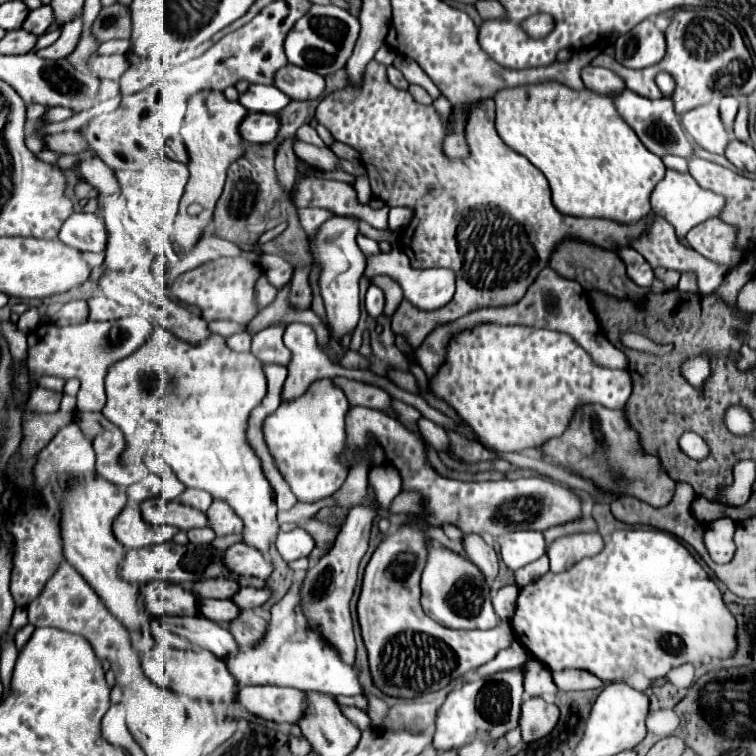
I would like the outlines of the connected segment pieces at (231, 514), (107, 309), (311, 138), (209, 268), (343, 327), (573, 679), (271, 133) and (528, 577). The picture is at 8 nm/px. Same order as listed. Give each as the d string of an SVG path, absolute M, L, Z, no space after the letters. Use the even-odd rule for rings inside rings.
M214 500L212 506L208 508L208 520L210 520L210 528L222 536L222 534L238 534L244 530L244 522L240 522L238 514L220 500Z
M106 296L90 298L88 306L90 306L90 320L114 320L124 314L124 312L118 312L116 308L112 308L114 304Z
M308 124L302 126L302 128L298 128L296 138L302 140L302 142L310 142L310 144L314 144L314 146L324 146L324 142L322 142L320 136L316 134L316 130L314 130L312 126L308 126Z
M218 258L208 262L206 266L184 272L174 280L172 292L178 300L186 304L194 304L202 310L204 320L234 320L238 324L248 322L254 314L254 282L262 274L260 266L246 262L244 258Z
M334 216L324 222L314 238L312 252L314 258L320 262L320 282L322 282L322 298L326 306L326 320L332 332L332 340L340 342L346 334L354 332L354 326L360 316L360 302L358 302L358 280L364 274L366 258L360 254L356 246L360 220L356 216Z
M560 670L560 672L552 672L554 684L558 686L558 690L594 690L594 688L602 688L602 680L584 672L584 670Z
M248 112L248 116L240 124L240 136L252 144L268 144L276 138L280 130L280 120L274 114L256 114Z
M542 556L542 558L538 558L536 562L530 562L528 566L516 570L516 572L514 572L514 578L516 578L516 584L518 584L518 586L526 586L526 584L534 582L538 576L546 574L546 572L548 572L548 558Z

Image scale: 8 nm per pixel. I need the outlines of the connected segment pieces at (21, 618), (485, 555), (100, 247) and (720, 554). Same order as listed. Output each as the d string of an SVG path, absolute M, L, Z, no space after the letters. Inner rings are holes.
M16 607L11 620L11 627L17 631L28 623L26 608Z
M464 534L462 546L464 546L464 552L468 554L468 558L484 572L486 580L492 580L498 574L496 552L478 534Z
M74 212L60 228L60 242L82 252L104 252L108 244L108 230L98 214Z
M720 518L720 520L714 520L706 530L706 536L704 536L706 548L712 556L712 560L718 562L718 564L724 564L724 562L732 560L732 554L734 554L734 542L732 542L734 526L736 524L730 518Z

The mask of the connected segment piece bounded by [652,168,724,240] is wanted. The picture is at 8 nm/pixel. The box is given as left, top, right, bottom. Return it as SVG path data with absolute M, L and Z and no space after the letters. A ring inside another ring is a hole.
M666 170L666 176L662 182L656 184L652 192L652 210L658 212L664 220L668 220L674 230L676 238L684 238L696 224L708 220L708 218L720 218L720 210L724 210L724 198L720 194L708 192L696 184L696 180L688 172L678 170Z

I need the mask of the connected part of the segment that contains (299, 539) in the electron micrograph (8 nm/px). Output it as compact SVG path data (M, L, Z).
M296 526L290 532L280 532L276 538L276 548L286 562L308 556L314 550L314 538L304 528Z

